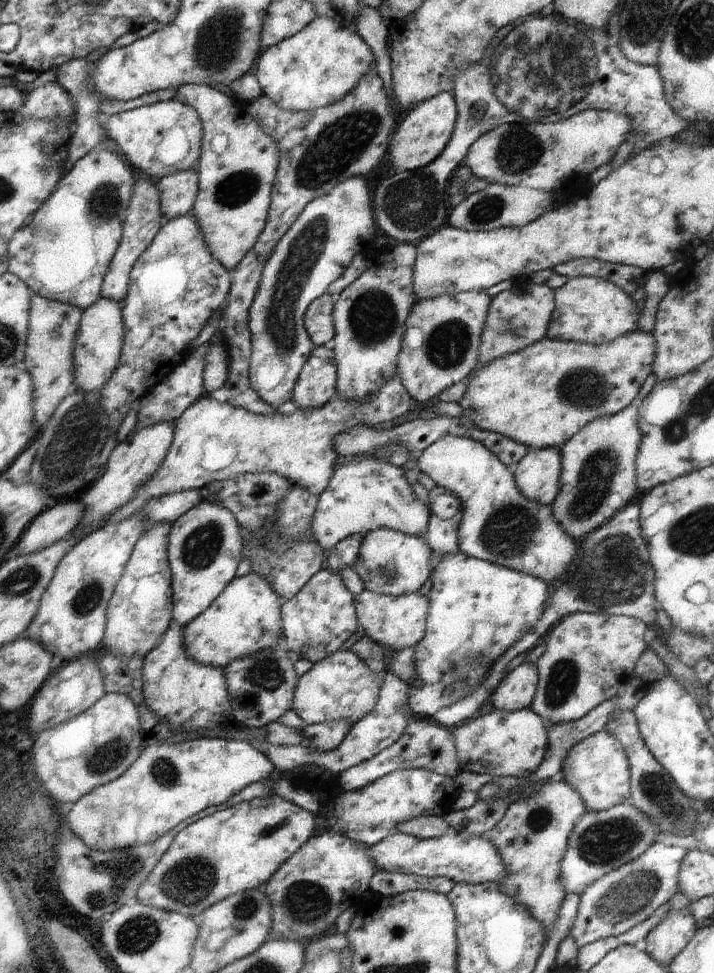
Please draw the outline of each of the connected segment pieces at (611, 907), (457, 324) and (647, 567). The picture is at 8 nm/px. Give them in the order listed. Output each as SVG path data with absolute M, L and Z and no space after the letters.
M652 843L637 859L611 870L588 885L579 895L577 917L569 932L579 948L628 932L651 917L656 908L679 894L678 873L684 854L686 852L682 848Z
M468 291L420 299L411 308L406 326L422 330L423 345L419 351L409 351L402 343L397 375L414 400L428 402L474 370L491 300L485 291Z
M632 504L626 506L621 511L618 511L611 519L608 519L600 528L589 532L582 544L582 562L578 566L578 572L570 578L570 582L564 582L560 586L560 590L556 590L552 594L551 598L548 598L547 604L545 605L544 612L542 613L541 619L536 623L532 628L529 628L524 634L523 637L516 641L496 662L494 667L490 672L490 676L487 679L483 680L483 683L476 691L470 693L467 697L463 696L460 701L456 704L450 705L446 708L441 708L433 717L433 721L439 723L443 727L450 728L452 730L456 725L461 725L467 720L473 719L477 716L476 712L480 710L482 704L490 701L492 693L498 688L502 679L508 674L507 666L508 663L520 653L530 651L531 648L534 648L538 644L538 640L542 636L548 634L548 630L552 628L558 620L561 620L562 617L565 617L566 614L572 613L583 613L583 612L600 612L606 613L609 615L624 615L627 617L634 617L640 620L643 620L649 628L658 629L658 626L655 622L656 608L658 602L655 599L655 590L654 590L654 577L655 572L653 566L649 561L649 552L646 548L646 543L644 542L643 536L641 535L640 528L640 507L638 504Z

